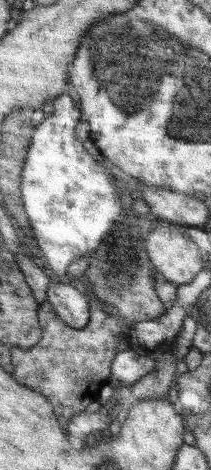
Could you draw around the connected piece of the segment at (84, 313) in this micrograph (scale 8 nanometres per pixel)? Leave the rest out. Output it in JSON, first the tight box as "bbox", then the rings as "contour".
{"bbox":[46,282,90,330],"contour":[[[57,282],[47,288],[46,302],[57,315],[57,323],[75,330],[85,328],[90,320],[90,302],[70,283]]]}

